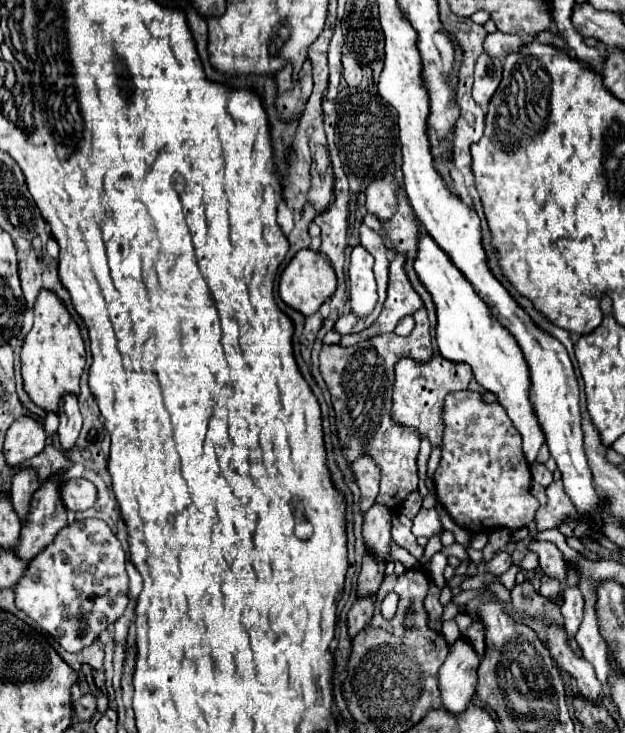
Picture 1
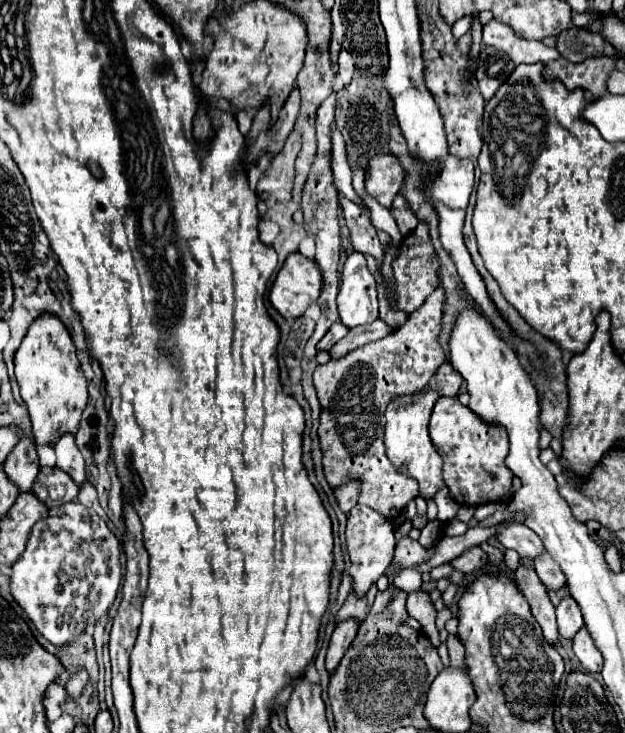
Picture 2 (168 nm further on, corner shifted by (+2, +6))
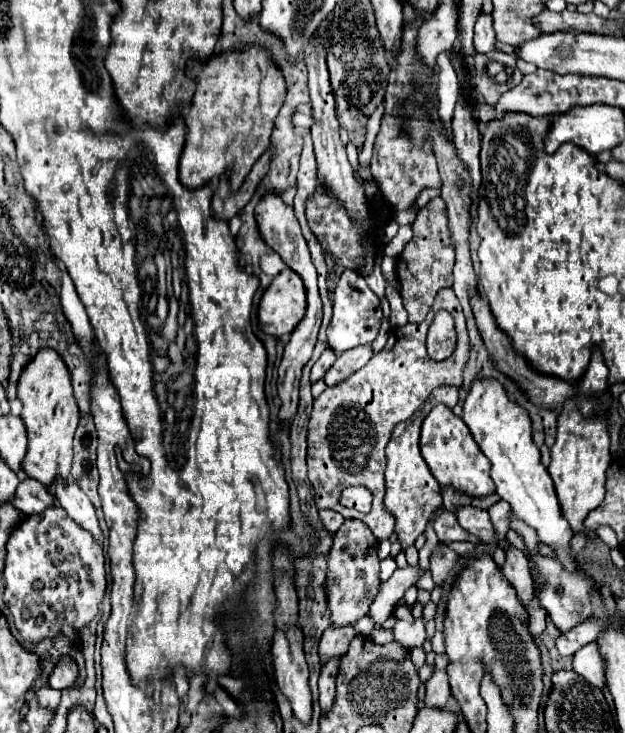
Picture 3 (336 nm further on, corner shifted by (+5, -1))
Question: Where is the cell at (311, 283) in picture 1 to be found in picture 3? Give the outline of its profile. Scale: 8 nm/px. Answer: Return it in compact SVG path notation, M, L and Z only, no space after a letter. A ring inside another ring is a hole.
M284 269L258 303L258 323L266 335L284 337L294 331L306 311L306 289L292 269Z

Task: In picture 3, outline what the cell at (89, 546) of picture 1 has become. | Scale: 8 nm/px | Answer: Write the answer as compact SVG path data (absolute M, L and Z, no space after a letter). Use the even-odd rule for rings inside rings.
M48 507L44 515L28 515L16 525L6 543L6 563L2 575L6 581L4 601L14 617L16 629L32 643L62 635L62 625L70 625L72 629L88 625L100 611L100 603L106 593L102 545L96 543L88 531L78 527L62 507Z

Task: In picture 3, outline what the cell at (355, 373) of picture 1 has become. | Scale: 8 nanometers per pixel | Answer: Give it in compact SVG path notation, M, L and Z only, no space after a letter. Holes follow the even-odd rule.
M442 289L436 295L432 309L422 323L406 323L390 331L386 347L376 353L368 365L352 373L346 381L336 387L328 387L318 399L314 399L314 409L308 421L308 477L314 489L314 501L318 509L332 509L344 519L360 519L378 541L384 541L394 531L394 519L384 509L384 469L386 469L386 445L392 429L414 415L414 411L426 401L426 397L440 385L462 385L462 373L468 363L470 343L466 333L466 321L462 307L452 289ZM446 309L458 329L458 345L452 357L444 361L434 361L426 353L426 333L434 315ZM362 485L372 491L372 511L358 513L346 509L338 503L340 493L346 487Z

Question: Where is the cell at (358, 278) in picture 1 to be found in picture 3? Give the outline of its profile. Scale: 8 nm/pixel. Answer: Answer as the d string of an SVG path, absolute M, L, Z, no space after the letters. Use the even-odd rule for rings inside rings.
M344 271L340 275L340 281L332 293L332 321L326 329L326 337L328 337L328 347L340 355L352 347L358 345L370 345L382 325L382 309L380 309L380 299L372 293L372 289L368 287L368 283L364 281L364 277L356 271Z

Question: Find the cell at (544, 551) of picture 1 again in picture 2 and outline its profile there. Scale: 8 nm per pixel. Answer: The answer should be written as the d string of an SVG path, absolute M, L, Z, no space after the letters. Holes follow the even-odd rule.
M525 524L499 526L497 528L497 540L505 548L519 552L519 556L535 558L535 556L539 556L539 552L545 552L539 536L535 536L535 532L531 532L531 528L527 528Z

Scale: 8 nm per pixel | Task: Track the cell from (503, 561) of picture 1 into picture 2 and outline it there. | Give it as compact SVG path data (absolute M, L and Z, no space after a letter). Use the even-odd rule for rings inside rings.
M477 546L477 548L471 548L467 552L463 552L459 558L455 558L453 562L453 568L455 570L461 570L463 574L473 574L473 572L479 572L481 568L485 568L487 564L487 554Z

